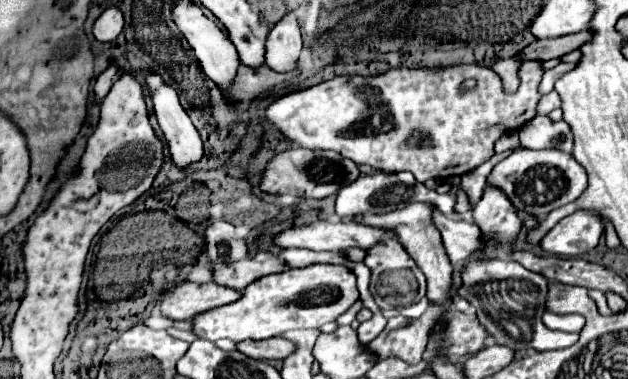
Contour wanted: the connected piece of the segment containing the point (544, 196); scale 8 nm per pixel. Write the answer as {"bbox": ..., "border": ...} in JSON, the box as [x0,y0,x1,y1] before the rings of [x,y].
{"bbox":[486,148,586,216],"border":[[[516,148],[508,158],[504,158],[492,168],[486,178],[486,186],[502,190],[512,202],[512,206],[516,206],[518,210],[538,216],[574,202],[586,188],[586,172],[572,156],[560,150]]]}

